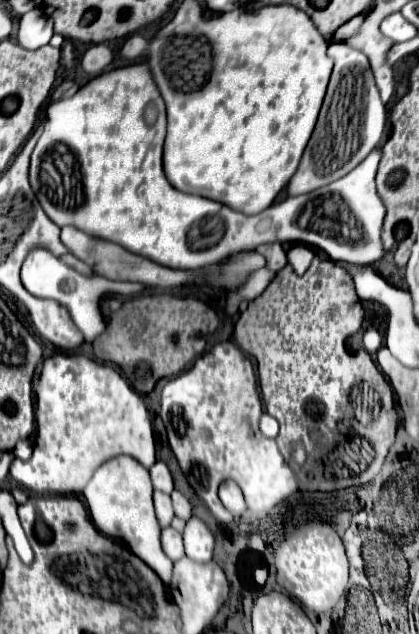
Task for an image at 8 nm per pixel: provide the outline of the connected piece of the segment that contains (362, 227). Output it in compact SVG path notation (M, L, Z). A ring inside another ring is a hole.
M127 65L113 69L89 81L73 97L47 107L43 133L31 153L29 183L39 199L47 217L59 227L71 225L91 237L117 243L131 253L139 253L155 263L175 269L205 267L219 259L245 249L255 249L261 243L289 243L299 241L323 249L333 261L371 265L383 257L381 225L385 207L375 191L375 173L381 161L381 147L375 147L353 171L333 181L331 185L319 187L311 193L287 197L285 201L273 203L259 215L243 215L223 203L195 197L177 191L167 179L163 170L163 145L165 141L165 103L147 71L147 65ZM155 103L159 115L153 125L145 123L145 107ZM197 221L197 249L191 233Z

